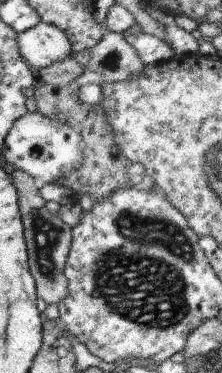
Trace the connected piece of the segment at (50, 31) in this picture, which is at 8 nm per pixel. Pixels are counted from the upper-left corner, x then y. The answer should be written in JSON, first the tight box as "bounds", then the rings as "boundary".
{"bounds":[16,23,72,72],"boundary":[[[37,23],[33,28],[18,33],[16,41],[19,54],[34,72],[72,56],[69,39],[51,23]]]}

